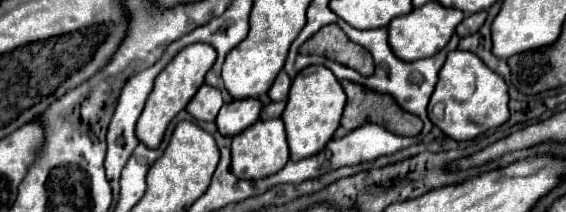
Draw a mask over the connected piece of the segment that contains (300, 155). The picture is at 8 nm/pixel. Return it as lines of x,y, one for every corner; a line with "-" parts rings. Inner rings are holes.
311,65
297,73
293,79
289,101
283,111
283,123
287,131
287,143
291,149
291,161
301,161
305,157
315,155
325,147
325,143
333,137
339,127
339,119
345,107
345,93
337,81
337,77
323,65

